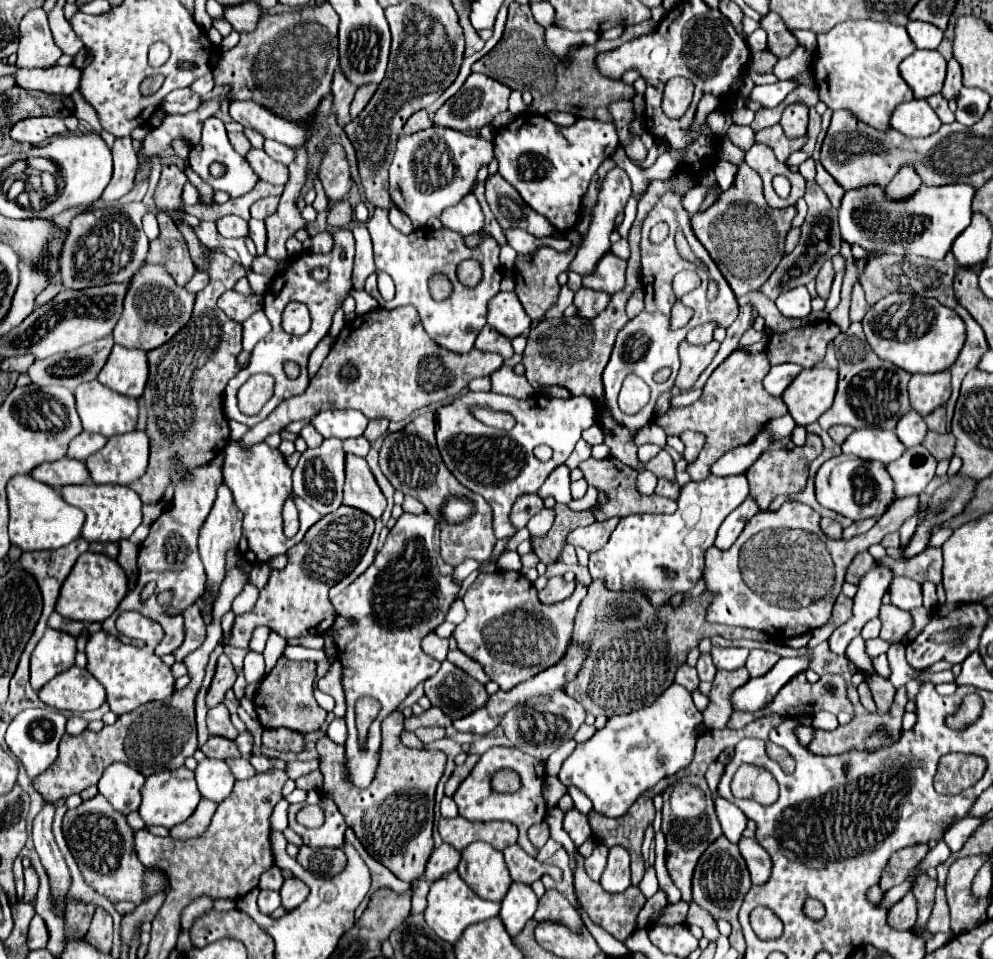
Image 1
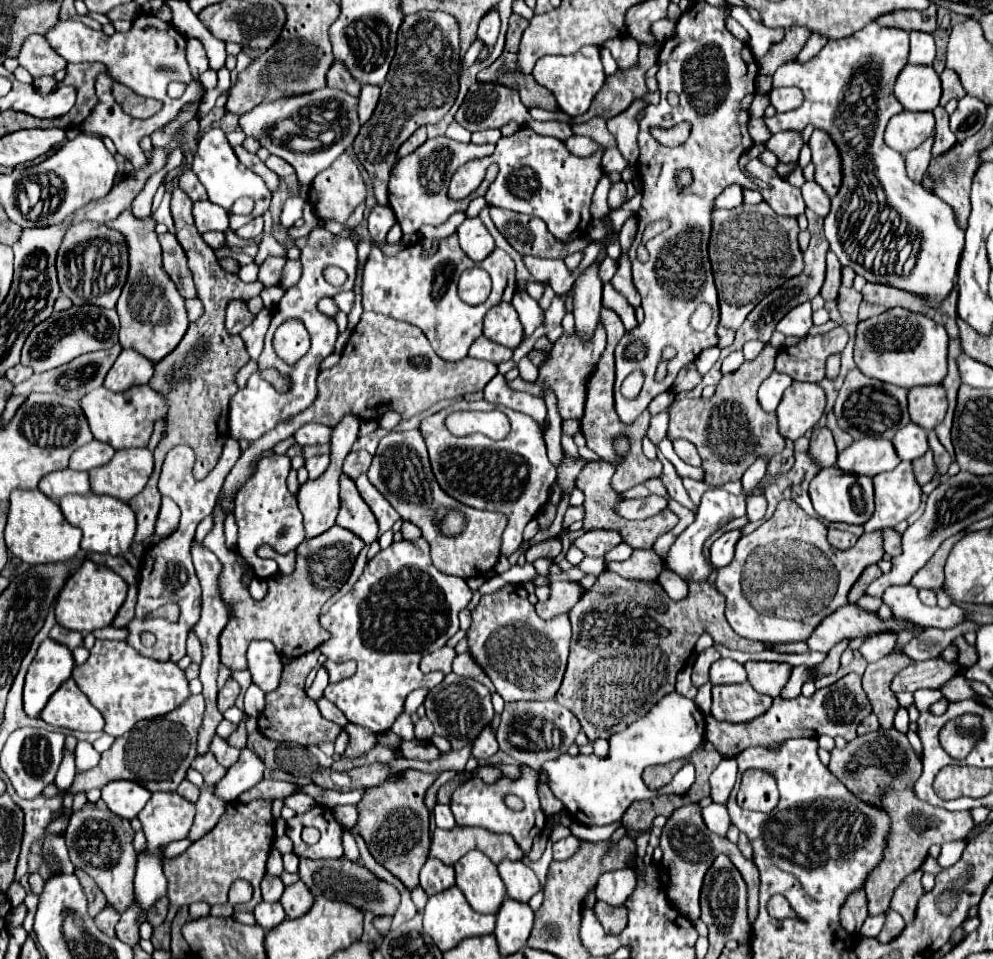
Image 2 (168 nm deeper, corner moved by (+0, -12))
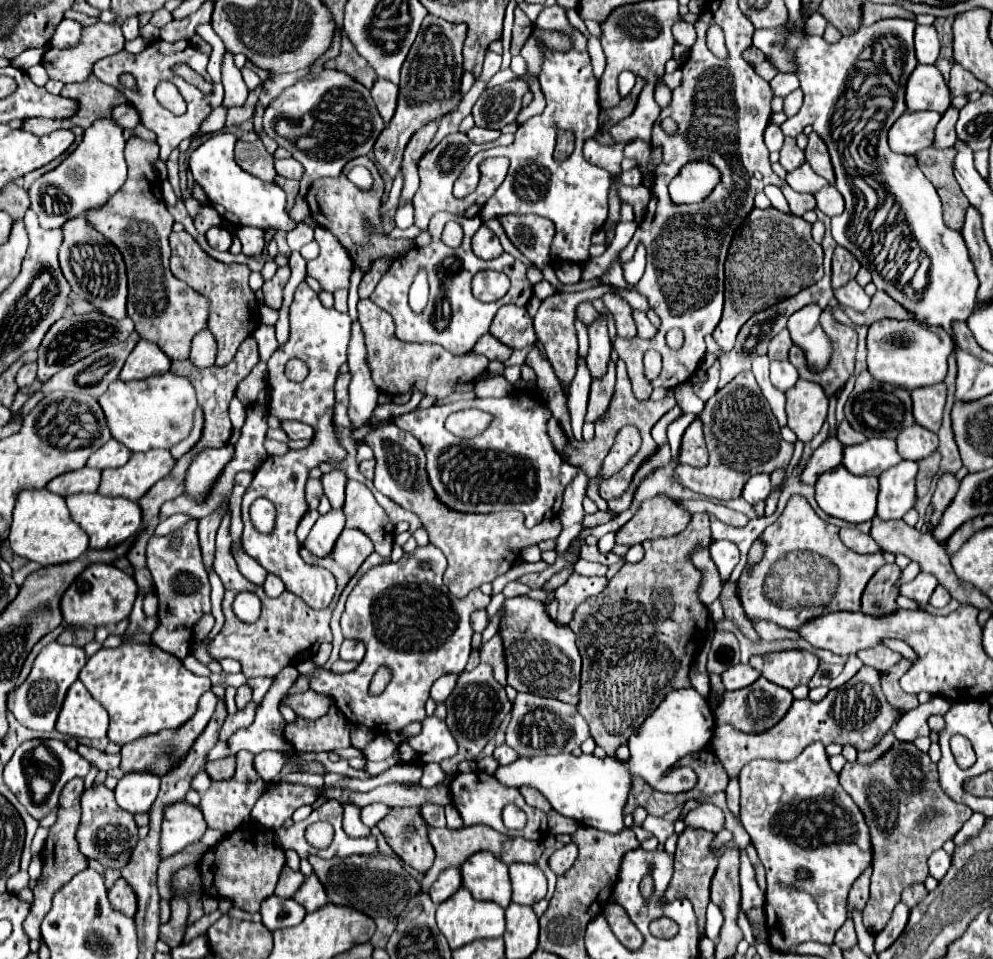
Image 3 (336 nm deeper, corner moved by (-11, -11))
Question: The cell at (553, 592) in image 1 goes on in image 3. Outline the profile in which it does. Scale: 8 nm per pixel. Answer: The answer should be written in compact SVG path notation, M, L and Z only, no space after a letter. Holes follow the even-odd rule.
M574 572L562 586L556 588L554 598L558 600L558 622L568 624L574 616L574 610L578 604L582 604L586 598L598 596L608 584L608 578L598 576L582 576Z

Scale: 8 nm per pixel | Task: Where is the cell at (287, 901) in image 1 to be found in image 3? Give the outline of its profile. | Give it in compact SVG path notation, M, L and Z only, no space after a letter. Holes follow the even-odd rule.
M312 874L312 876L308 876L304 880L304 884L294 894L294 900L298 904L302 904L306 908L306 912L314 912L314 910L318 910L318 908L328 904L328 896L324 892L324 886L316 878L316 874Z

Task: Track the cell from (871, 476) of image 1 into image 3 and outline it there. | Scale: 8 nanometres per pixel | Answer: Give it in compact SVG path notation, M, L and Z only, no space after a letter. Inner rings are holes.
M844 466L824 472L816 482L816 502L818 506L834 518L858 524L868 522L876 516L876 496L878 496L878 478L874 476L854 476Z

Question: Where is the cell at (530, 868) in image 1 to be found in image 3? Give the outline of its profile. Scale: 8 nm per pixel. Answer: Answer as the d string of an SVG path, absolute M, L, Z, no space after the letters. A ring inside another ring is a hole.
M512 864L512 902L532 906L546 896L546 876L536 864Z

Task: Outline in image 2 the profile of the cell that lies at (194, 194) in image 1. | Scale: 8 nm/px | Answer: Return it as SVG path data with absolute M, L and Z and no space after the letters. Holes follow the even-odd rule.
M195 201L193 203L193 217L195 217L195 225L201 235L207 231L225 231L227 219L229 219L227 215L229 215L227 209L221 209L219 205L215 205L211 201Z

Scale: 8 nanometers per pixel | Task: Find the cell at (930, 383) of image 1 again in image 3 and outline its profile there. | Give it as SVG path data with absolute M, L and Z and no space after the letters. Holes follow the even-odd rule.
M944 382L916 388L910 392L914 402L914 420L916 424L928 428L930 432L938 432L942 422L942 410L946 402L946 386Z

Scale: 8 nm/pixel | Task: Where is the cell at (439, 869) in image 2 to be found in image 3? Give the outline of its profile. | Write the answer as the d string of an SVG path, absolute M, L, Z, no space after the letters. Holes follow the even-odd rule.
M446 868L438 880L430 886L428 894L432 898L434 904L442 904L444 900L448 900L458 888L460 888L460 870L458 868Z

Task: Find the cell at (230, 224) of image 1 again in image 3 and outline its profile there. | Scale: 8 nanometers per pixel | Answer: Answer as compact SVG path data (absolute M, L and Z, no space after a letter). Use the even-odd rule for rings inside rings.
M214 226L206 232L206 240L216 250L228 250L232 244L232 234L224 226Z

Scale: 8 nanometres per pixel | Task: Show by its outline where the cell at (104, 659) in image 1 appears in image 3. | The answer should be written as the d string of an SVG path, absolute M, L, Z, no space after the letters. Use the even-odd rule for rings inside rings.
M152 642L98 650L82 668L80 680L108 710L108 740L118 746L158 734L166 728L178 730L196 714L200 696L210 690L210 680L206 676L192 674L176 656L160 650Z

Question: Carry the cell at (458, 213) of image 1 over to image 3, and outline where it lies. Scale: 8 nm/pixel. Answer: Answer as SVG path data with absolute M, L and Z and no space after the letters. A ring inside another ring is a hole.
M482 224L480 230L472 238L472 252L482 260L492 260L492 258L498 258L504 250L502 250L498 238L494 236L494 232Z

